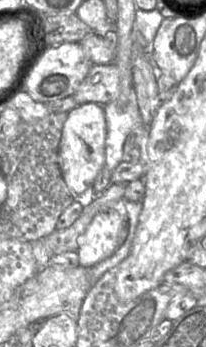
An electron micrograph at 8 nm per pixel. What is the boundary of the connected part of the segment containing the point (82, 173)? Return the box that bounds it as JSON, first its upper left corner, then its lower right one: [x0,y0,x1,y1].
[59,102,107,196]

